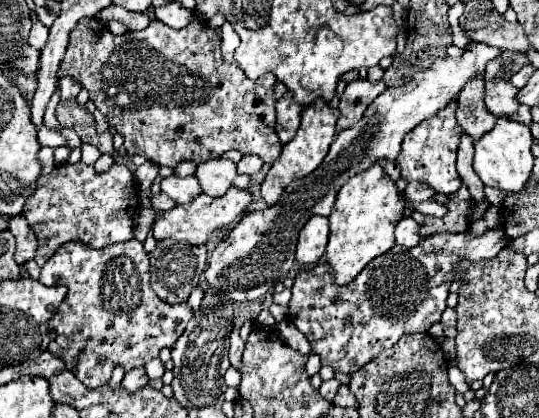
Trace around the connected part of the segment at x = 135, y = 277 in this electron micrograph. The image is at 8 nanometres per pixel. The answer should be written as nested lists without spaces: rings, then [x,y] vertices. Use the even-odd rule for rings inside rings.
[[[136,239],[102,249],[92,249],[78,241],[64,243],[56,251],[56,255],[50,257],[50,261],[46,261],[46,265],[42,267],[40,283],[68,287],[68,295],[48,323],[48,349],[58,355],[64,361],[66,369],[70,369],[86,387],[100,387],[108,383],[112,369],[118,365],[130,371],[132,367],[140,367],[146,365],[150,359],[156,359],[160,349],[172,347],[178,341],[188,321],[192,319],[192,307],[188,303],[164,303],[150,289],[150,261],[144,253],[144,245]]]

